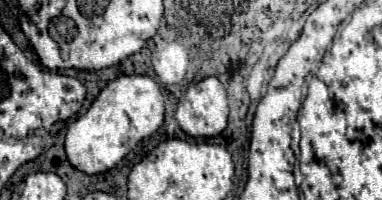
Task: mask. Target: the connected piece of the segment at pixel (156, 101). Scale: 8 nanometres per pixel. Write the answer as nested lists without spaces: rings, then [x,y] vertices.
[[[120,75],[94,99],[90,109],[68,125],[66,155],[74,169],[98,175],[120,163],[144,137],[154,135],[164,123],[164,99],[158,83],[148,75]]]

